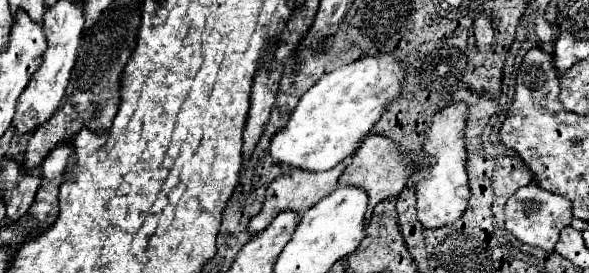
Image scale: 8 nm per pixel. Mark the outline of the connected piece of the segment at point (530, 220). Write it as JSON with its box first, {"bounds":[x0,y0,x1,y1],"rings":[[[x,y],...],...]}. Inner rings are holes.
{"bounds":[505,182,573,252],"rings":[[[535,182],[517,190],[517,194],[513,194],[505,204],[505,228],[521,242],[525,242],[529,246],[543,248],[547,252],[555,250],[555,244],[559,240],[559,232],[563,228],[571,226],[571,220],[573,220],[571,200],[561,198],[551,192],[545,192]]]}

